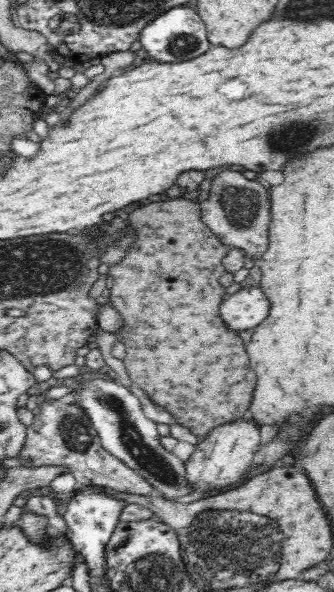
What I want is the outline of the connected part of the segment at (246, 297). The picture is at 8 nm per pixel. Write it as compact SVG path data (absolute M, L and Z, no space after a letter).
M247 286L231 296L225 296L220 306L222 322L234 332L253 330L268 317L270 302L262 288Z

